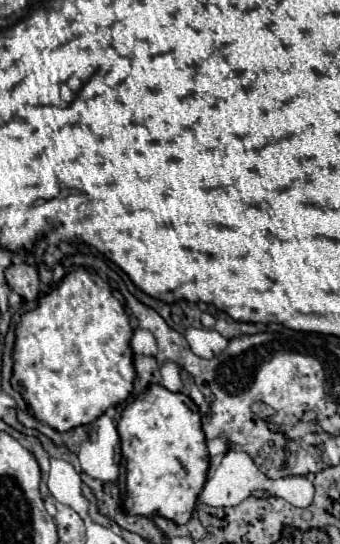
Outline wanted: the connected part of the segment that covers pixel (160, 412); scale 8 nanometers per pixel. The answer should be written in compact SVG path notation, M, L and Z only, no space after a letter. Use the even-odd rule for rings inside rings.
M148 385L146 391L124 409L118 433L128 471L126 509L146 517L160 511L162 517L178 525L186 523L206 483L210 461L198 405L184 393L172 393L162 385Z

